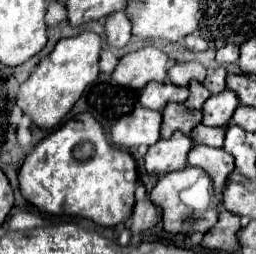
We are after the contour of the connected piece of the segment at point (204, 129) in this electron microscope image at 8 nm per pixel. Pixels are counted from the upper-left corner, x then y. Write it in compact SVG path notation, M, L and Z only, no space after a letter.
M198 125L192 133L190 133L190 139L194 143L202 143L202 145L208 145L208 147L216 147L220 149L222 143L224 143L224 133L226 133L228 127L208 127L208 125Z

